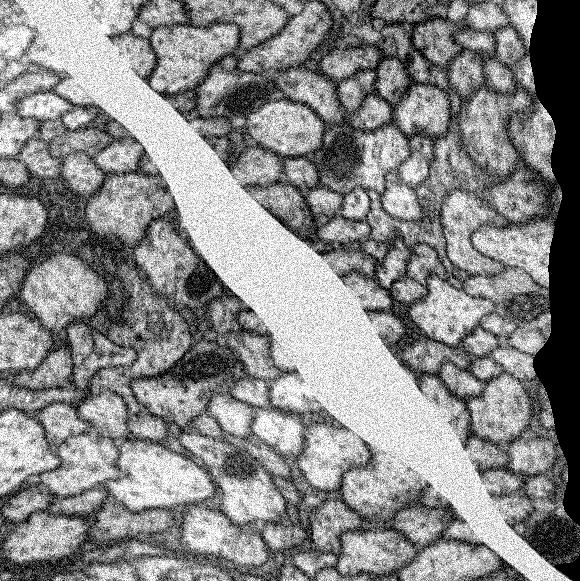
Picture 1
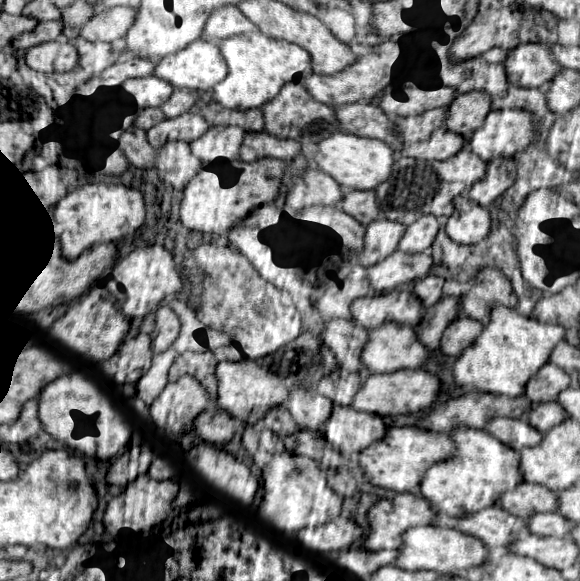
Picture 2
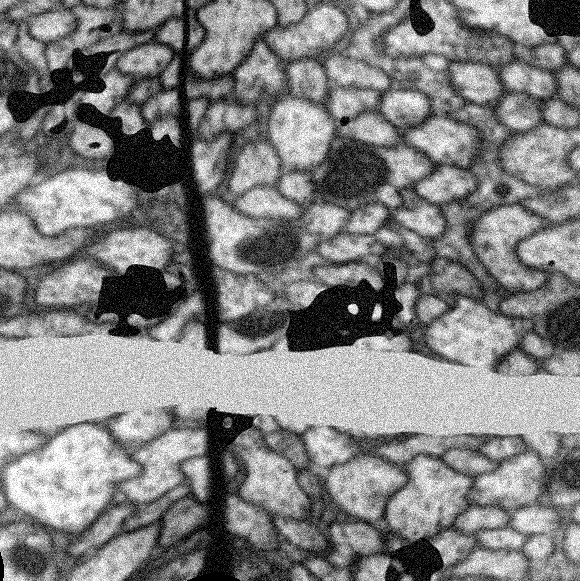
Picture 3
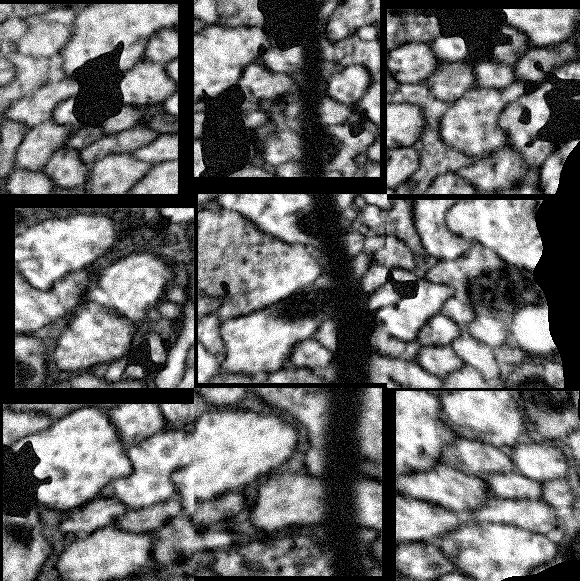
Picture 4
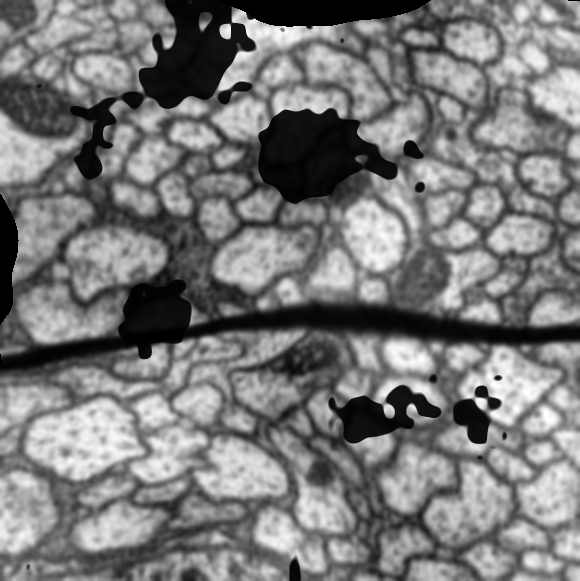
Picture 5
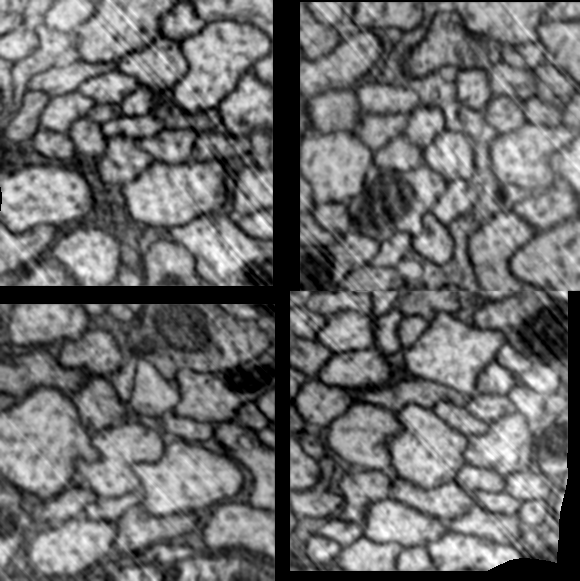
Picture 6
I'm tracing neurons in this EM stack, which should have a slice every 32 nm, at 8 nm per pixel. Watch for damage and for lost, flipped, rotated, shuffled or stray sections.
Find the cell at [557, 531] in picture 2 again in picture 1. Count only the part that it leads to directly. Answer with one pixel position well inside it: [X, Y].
[491, 482]

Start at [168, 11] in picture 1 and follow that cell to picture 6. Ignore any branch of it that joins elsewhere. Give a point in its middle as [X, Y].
[182, 22]

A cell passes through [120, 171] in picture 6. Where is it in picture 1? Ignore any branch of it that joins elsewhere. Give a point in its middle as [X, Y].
[84, 175]

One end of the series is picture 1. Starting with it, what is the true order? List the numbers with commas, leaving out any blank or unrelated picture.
1, 5, 2, 4, 3, 6

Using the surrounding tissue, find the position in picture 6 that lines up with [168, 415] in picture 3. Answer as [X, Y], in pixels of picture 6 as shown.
[125, 406]

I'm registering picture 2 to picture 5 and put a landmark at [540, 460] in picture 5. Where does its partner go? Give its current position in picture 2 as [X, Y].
[549, 424]

